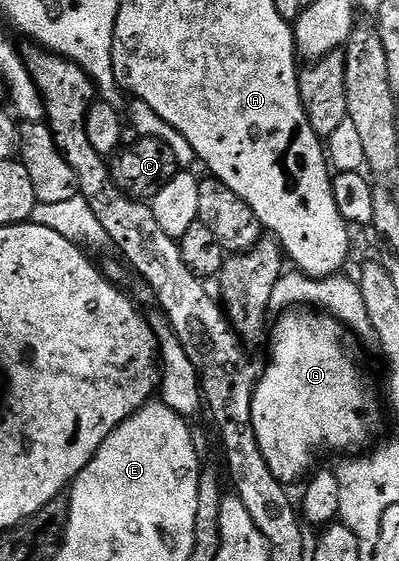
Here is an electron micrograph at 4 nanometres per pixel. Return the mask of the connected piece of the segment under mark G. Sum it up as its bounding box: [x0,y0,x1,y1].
[251,309,383,485]

